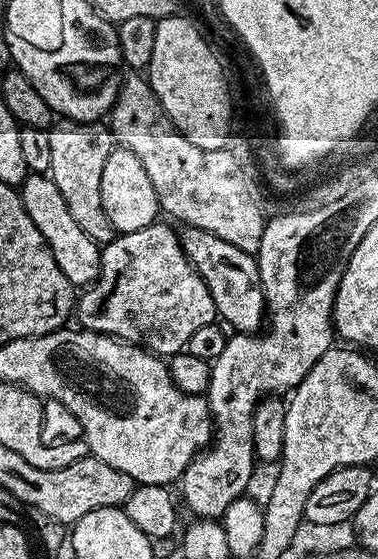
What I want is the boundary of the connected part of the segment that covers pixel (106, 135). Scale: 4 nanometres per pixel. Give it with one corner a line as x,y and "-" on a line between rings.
67,122
66,127
55,126
50,131
52,141
52,165
49,169
49,176
60,189
64,196
64,202
68,204
68,210
72,217
92,241
99,245
111,243
115,237
114,226
108,221
108,213
104,213
104,201
100,197
100,180
104,173
104,164
113,153
116,146
115,136
109,126
101,122
76,123

